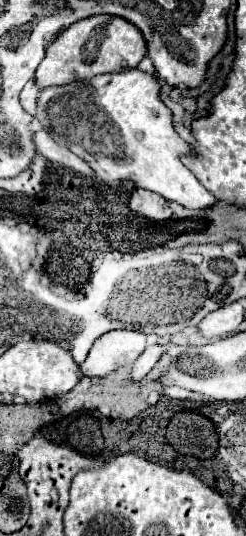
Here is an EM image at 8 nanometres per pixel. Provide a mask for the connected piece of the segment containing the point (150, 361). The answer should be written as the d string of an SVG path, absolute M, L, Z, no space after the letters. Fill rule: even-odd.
M149 346L137 360L135 360L135 364L133 364L133 372L131 372L131 378L135 380L135 382L139 382L139 380L143 380L145 378L145 374L159 362L159 358L165 354L165 346Z

